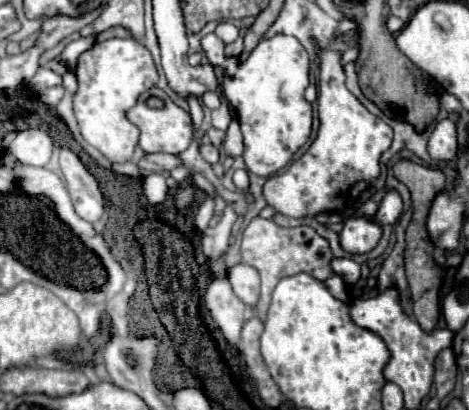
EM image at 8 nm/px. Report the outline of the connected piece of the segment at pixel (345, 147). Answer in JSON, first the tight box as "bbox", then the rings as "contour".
{"bbox":[264,39,392,217],"contour":[[[312,39],[316,53],[318,53],[318,65],[320,65],[320,77],[318,77],[318,119],[320,129],[306,151],[302,159],[294,161],[286,171],[272,175],[264,185],[264,197],[268,205],[272,205],[278,213],[288,217],[306,217],[306,215],[318,215],[318,213],[332,213],[346,209],[364,187],[374,183],[380,175],[380,155],[390,147],[392,143],[392,129],[382,119],[372,115],[346,87],[346,73],[342,67],[342,51],[338,49],[322,49]]]}

